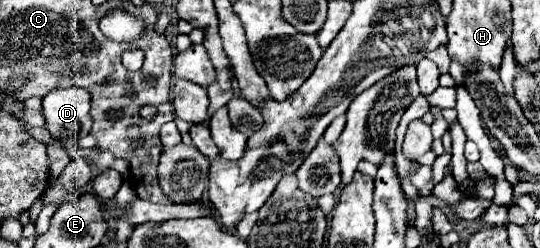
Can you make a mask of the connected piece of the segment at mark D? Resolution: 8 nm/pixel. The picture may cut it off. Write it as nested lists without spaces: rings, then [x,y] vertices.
[[[57,88],[43,98],[45,126],[65,150],[77,148],[77,138],[91,132],[91,94],[85,88]]]

